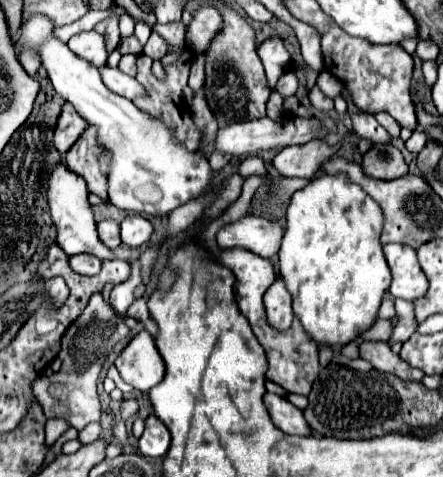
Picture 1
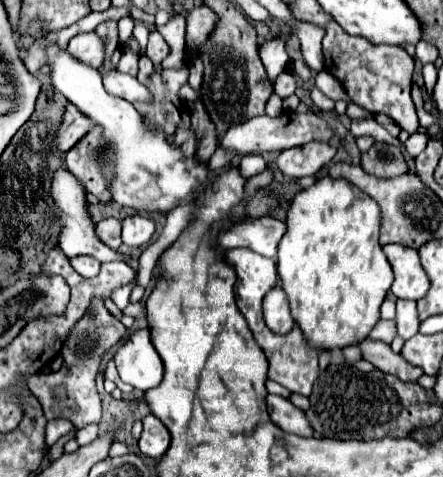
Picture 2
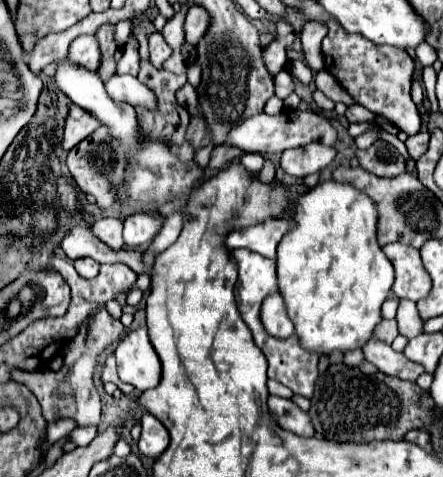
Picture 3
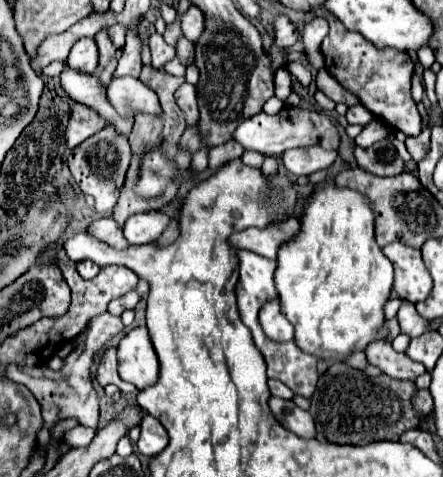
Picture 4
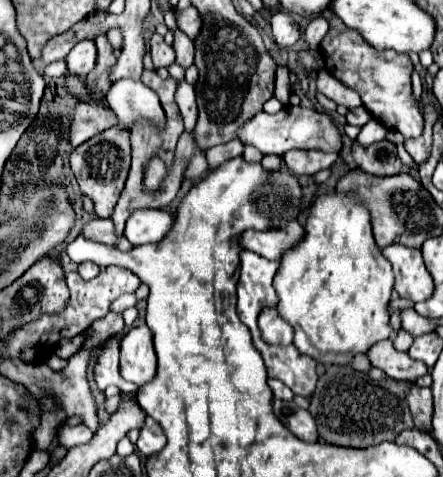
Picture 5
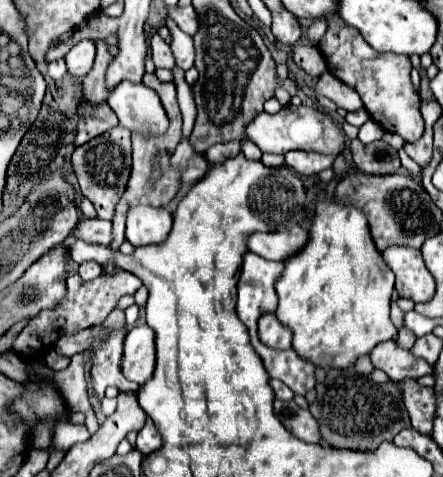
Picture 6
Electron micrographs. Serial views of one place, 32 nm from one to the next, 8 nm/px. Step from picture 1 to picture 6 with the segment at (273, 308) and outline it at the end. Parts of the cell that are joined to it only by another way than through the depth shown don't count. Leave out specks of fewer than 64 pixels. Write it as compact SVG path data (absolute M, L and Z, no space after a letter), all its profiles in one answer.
M274 314L260 318L258 336L262 344L276 348L276 350L286 350L292 344L292 332L288 332L288 328L284 328Z

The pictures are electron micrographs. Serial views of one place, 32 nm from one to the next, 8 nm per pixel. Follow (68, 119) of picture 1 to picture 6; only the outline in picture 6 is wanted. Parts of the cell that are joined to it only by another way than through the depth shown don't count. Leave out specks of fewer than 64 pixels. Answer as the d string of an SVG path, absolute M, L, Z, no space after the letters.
M82 102L78 108L78 132L74 138L74 144L86 144L88 140L108 132L110 128L116 128L118 120L116 114L112 112L112 108L108 108L108 104L100 104L94 106Z

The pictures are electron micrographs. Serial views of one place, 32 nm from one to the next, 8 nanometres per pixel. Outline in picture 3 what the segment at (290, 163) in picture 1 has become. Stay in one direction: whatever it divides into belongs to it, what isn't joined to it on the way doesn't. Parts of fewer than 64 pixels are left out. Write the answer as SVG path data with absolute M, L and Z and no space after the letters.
M314 142L314 144L308 144L308 146L296 148L296 150L282 152L280 166L284 168L286 174L304 178L308 174L324 170L334 158L336 158L334 148L326 148L326 146L318 144L318 142Z

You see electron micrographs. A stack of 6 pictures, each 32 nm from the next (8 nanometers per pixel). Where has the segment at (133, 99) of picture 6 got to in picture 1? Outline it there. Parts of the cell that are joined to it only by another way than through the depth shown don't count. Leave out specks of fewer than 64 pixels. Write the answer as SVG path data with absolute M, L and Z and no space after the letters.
M102 66L100 68L100 74L102 74L102 80L104 80L104 84L106 84L106 88L110 92L114 92L118 96L124 96L128 100L134 100L138 96L144 96L144 86L136 78L120 72L118 68Z

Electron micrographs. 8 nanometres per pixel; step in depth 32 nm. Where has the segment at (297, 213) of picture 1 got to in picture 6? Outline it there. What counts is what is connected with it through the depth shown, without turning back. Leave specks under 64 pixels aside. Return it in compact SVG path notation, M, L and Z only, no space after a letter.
M328 198L328 200L322 200L318 202L316 206L316 214L312 216L312 226L310 226L310 240L308 244L292 258L288 258L284 262L284 274L282 278L278 280L276 284L276 292L278 292L278 310L276 310L276 318L280 320L280 324L284 324L286 328L290 328L292 332L292 348L296 350L296 354L302 358L302 360L308 360L312 362L314 366L320 366L320 368L350 368L354 366L354 362L360 358L360 356L366 356L372 352L372 348L384 340L394 340L398 336L398 328L392 324L390 320L390 298L392 298L392 290L394 290L394 274L392 270L386 266L386 262L382 260L382 254L374 248L374 242L372 242L372 236L370 236L370 230L368 230L368 222L366 222L366 216L362 210L358 208L350 208L350 206L340 206L334 202L334 198Z

